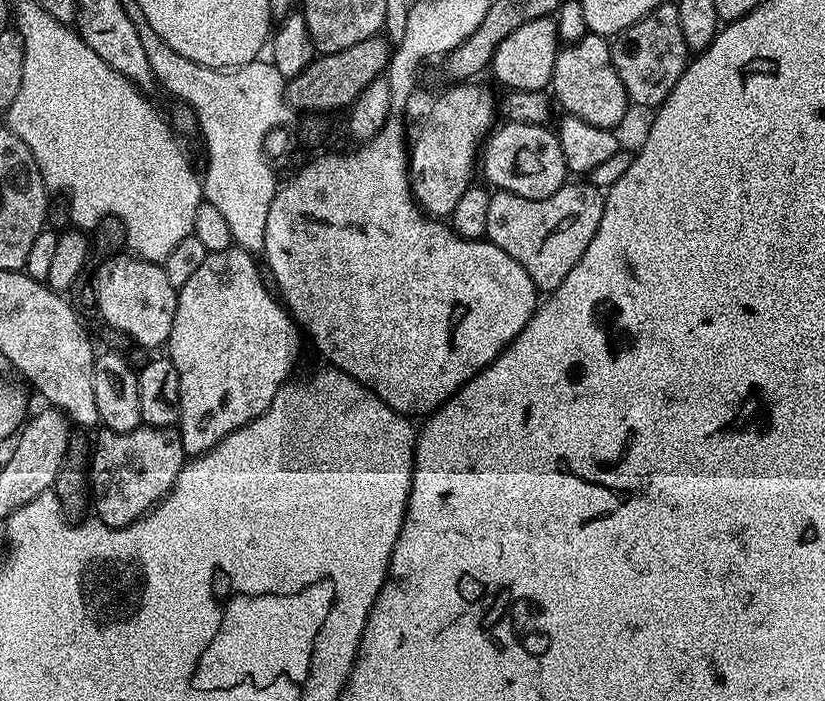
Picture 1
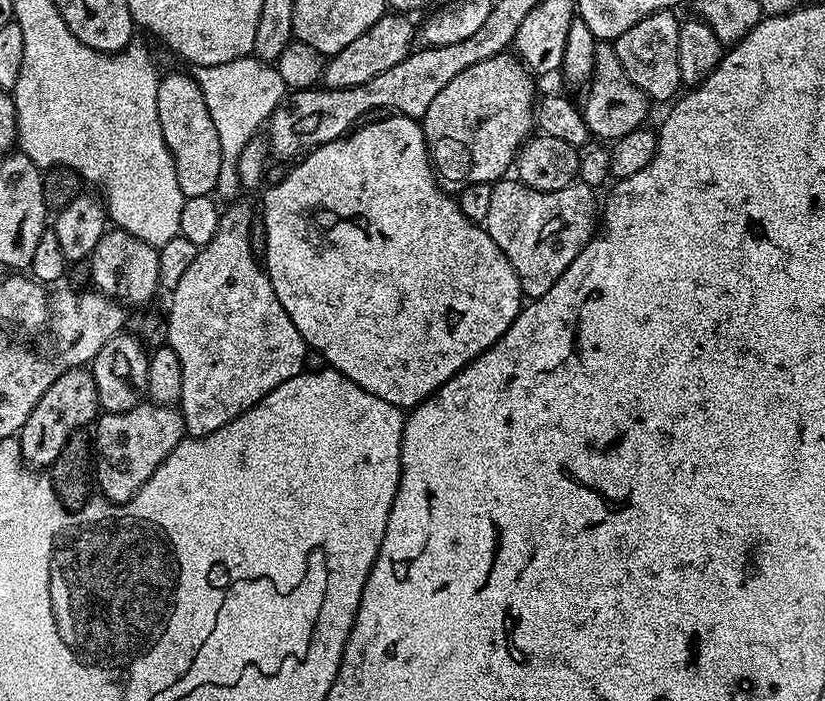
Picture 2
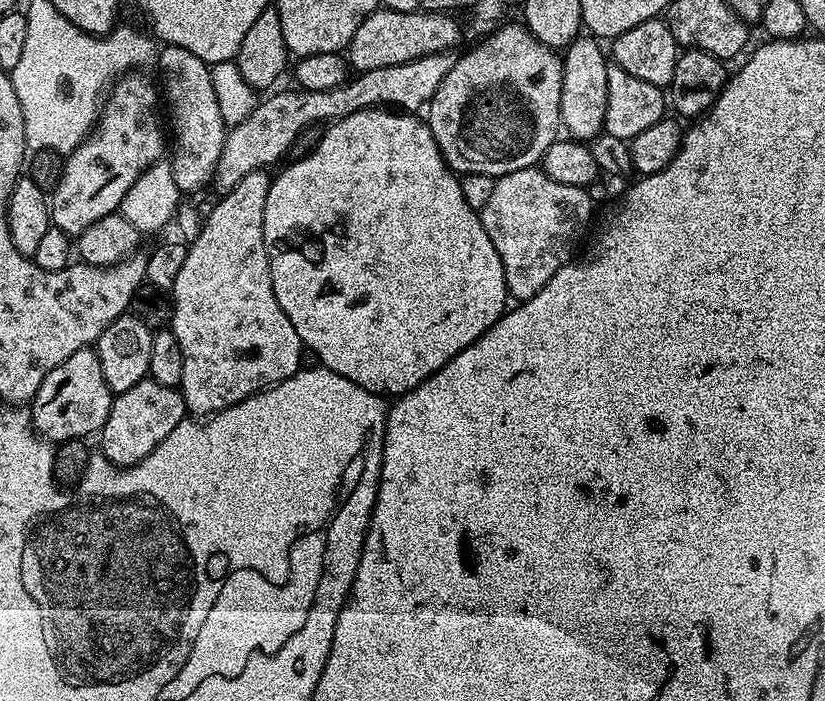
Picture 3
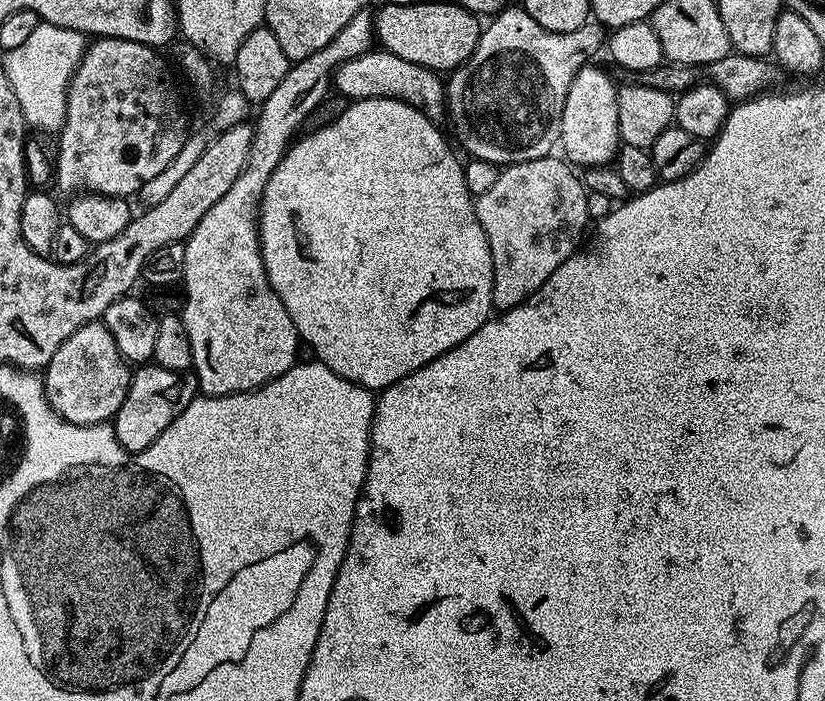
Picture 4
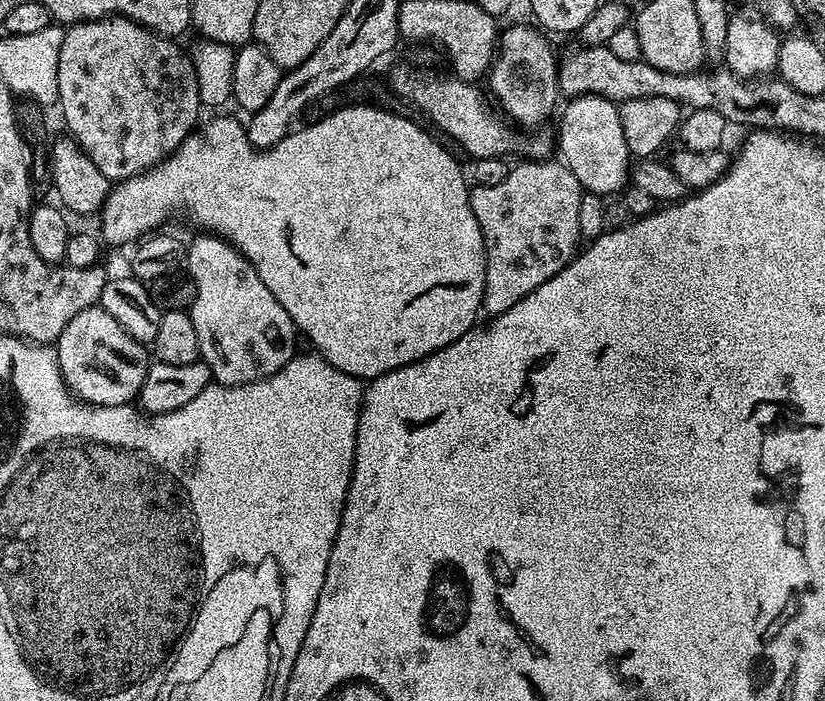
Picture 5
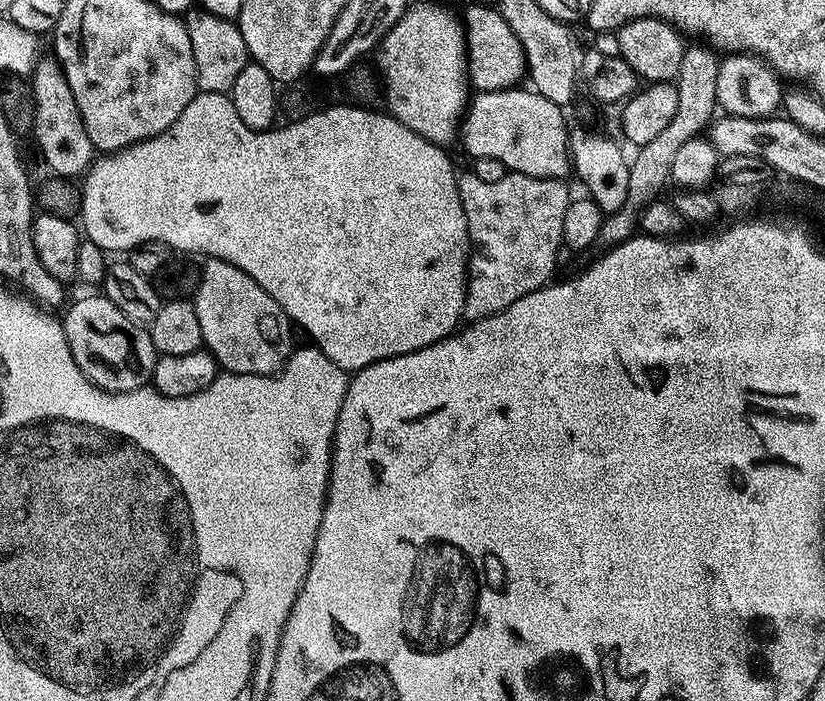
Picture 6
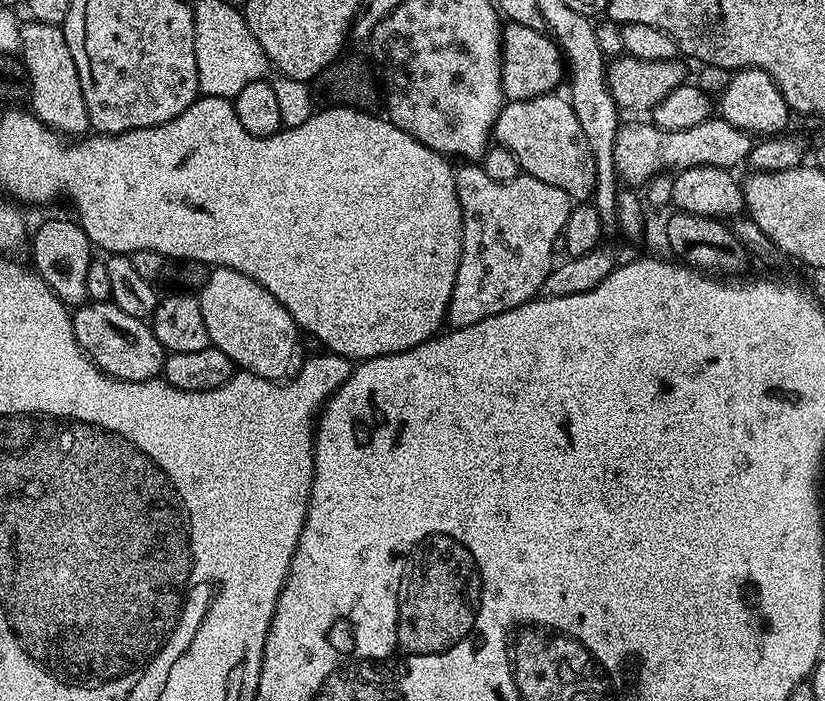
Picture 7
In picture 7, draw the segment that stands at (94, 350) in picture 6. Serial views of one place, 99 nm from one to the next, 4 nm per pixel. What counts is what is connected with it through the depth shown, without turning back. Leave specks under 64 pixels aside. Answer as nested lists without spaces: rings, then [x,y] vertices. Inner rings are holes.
[[[85,302],[75,309],[72,325],[76,340],[108,376],[130,382],[155,380],[161,375],[166,355],[163,346],[145,321],[126,314],[111,302]]]

